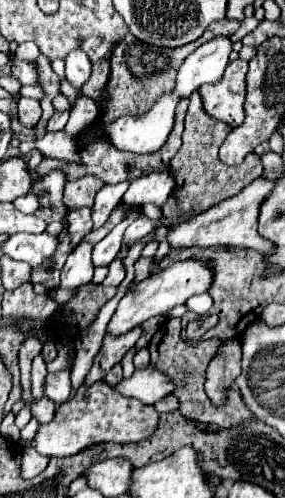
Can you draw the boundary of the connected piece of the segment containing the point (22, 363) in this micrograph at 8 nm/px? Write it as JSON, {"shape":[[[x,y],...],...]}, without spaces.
{"shape":[[[36,338],[26,339],[18,353],[18,361],[21,373],[21,385],[23,388],[23,403],[25,405],[29,404],[32,395],[31,395],[31,364],[33,358],[41,353],[42,344]]]}

